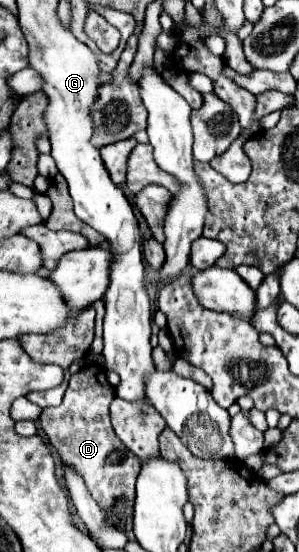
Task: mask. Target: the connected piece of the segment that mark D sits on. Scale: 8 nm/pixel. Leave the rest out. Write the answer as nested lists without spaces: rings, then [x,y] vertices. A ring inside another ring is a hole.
[[[90,363],[90,365],[84,365],[82,371],[72,375],[62,405],[46,407],[46,409],[42,409],[42,415],[40,415],[40,425],[42,425],[50,445],[54,445],[54,449],[60,453],[60,459],[64,463],[74,465],[74,469],[82,475],[92,497],[96,499],[96,503],[100,507],[118,507],[122,503],[132,503],[134,501],[134,477],[138,477],[138,471],[140,471],[140,461],[136,461],[136,455],[126,449],[126,445],[118,439],[118,435],[112,429],[108,407],[114,397],[116,397],[114,387],[108,385],[104,367],[98,363]]]

